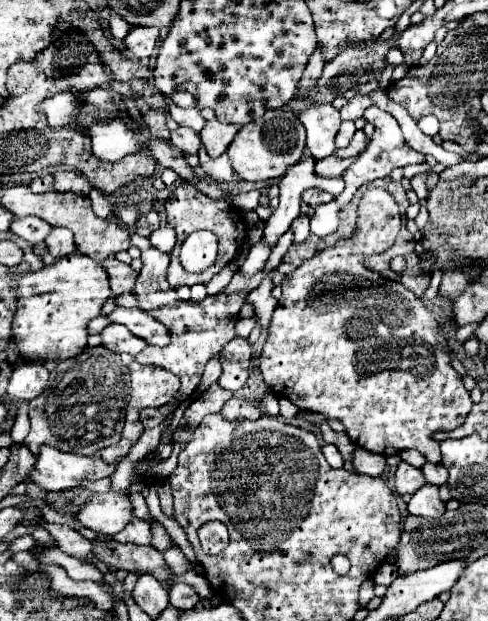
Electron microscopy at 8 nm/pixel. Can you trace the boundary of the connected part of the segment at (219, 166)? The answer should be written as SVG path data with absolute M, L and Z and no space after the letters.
M204 148L198 150L200 158L200 168L214 180L214 182L236 182L236 174L230 166L228 154L222 154L218 158L210 158Z

